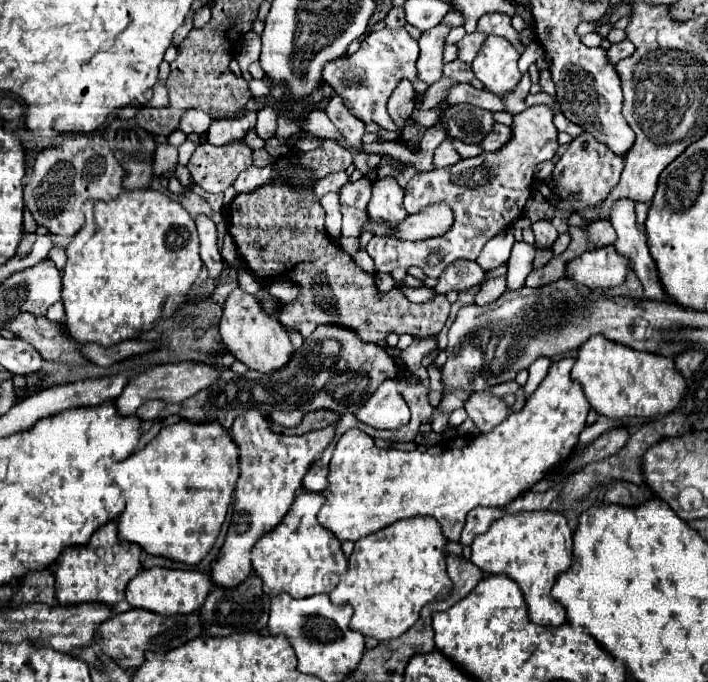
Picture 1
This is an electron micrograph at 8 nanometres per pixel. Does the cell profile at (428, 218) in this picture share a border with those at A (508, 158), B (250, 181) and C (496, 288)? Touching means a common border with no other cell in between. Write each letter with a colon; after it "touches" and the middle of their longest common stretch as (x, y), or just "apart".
A: touches (430, 237)
B: apart
C: apart

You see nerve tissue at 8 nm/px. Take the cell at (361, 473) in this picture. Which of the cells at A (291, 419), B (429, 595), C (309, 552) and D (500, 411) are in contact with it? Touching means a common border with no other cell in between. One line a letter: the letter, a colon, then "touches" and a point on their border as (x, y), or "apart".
A: apart
B: touches (408, 518)
C: touches (322, 525)
D: touches (496, 425)

